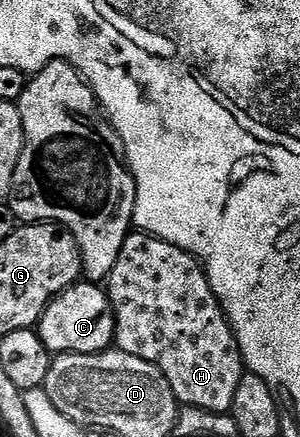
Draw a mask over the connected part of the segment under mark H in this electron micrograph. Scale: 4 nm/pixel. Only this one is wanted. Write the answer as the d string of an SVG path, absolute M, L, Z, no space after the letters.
M132 231L128 233L125 243L121 247L121 255L117 255L117 263L107 277L105 288L107 290L107 297L111 301L111 306L115 312L114 344L122 353L128 353L137 359L145 359L157 366L165 375L165 379L169 379L169 387L173 387L173 395L178 399L180 406L186 407L192 405L198 409L213 411L214 413L226 413L230 410L233 403L233 395L237 395L237 383L241 383L245 372L243 356L239 350L235 332L231 330L231 324L227 322L227 316L223 313L223 309L215 297L215 292L211 290L207 272L203 269L200 262L196 261L191 254L186 253L181 247L177 247L168 241L163 241L160 237L153 237L150 233L142 231Z

